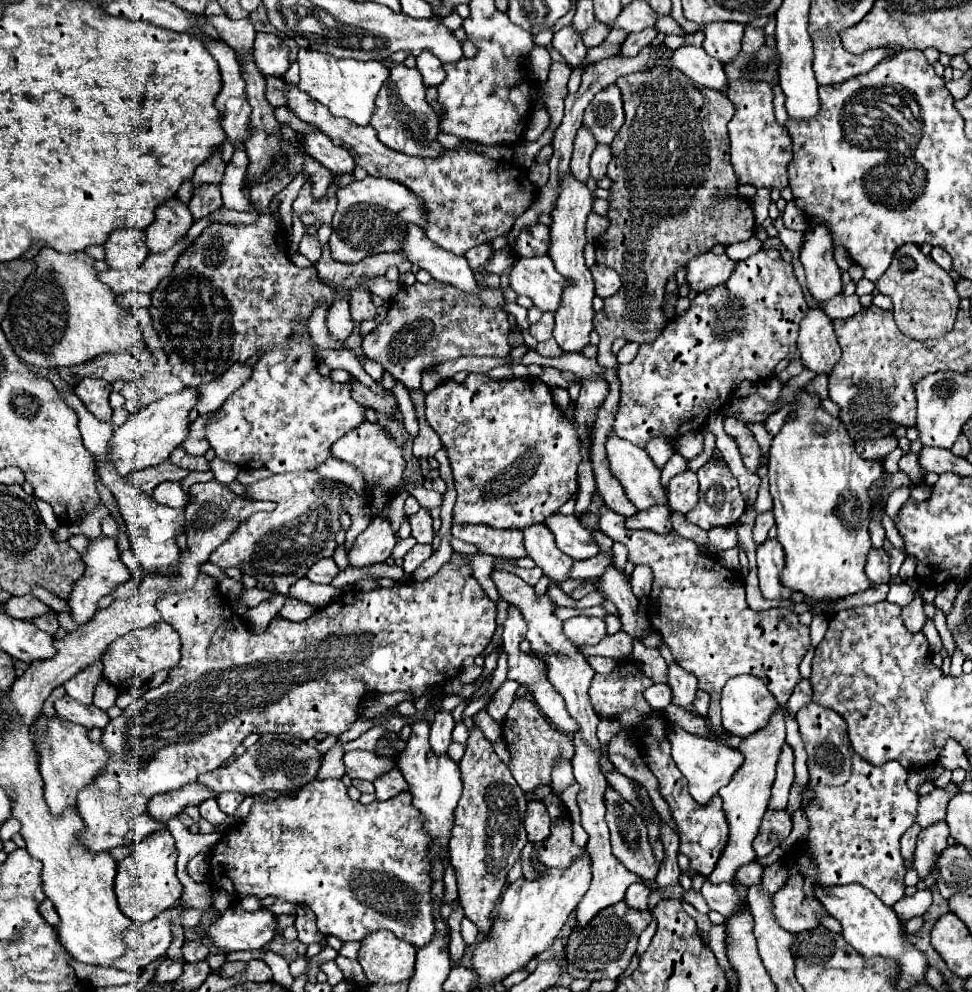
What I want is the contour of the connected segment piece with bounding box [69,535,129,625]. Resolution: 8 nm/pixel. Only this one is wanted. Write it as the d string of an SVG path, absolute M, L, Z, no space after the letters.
M101 535L101 537L97 537L97 539L89 539L89 547L87 547L87 551L83 553L81 559L83 559L83 563L85 563L85 573L83 573L83 577L73 585L73 591L71 591L71 597L69 597L69 607L71 607L71 611L73 611L73 619L75 619L79 625L87 623L87 621L95 615L95 611L97 611L97 601L99 601L103 595L111 593L113 587L117 587L119 583L127 581L127 577L129 577L127 567L125 567L123 561L119 559L117 541L111 539L111 537Z

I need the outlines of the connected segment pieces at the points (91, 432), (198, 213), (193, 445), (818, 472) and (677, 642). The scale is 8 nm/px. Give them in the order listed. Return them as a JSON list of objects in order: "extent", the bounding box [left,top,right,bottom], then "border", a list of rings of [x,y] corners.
[{"extent":[63,391,113,459],"border":[[[73,391],[65,393],[63,399],[69,401],[69,407],[73,407],[73,411],[79,415],[79,431],[83,435],[85,447],[93,455],[97,455],[99,459],[107,459],[107,441],[111,439],[113,425],[111,423],[101,423],[99,419],[93,419],[93,415],[89,415],[81,407],[81,401],[73,395]]]},{"extent":[189,187,221,221],"border":[[[199,187],[189,203],[189,211],[193,215],[193,221],[199,221],[217,209],[221,209],[221,193],[219,187]]]},{"extent":[181,415,209,455],"border":[[[209,415],[195,419],[189,425],[189,435],[181,443],[181,447],[185,449],[187,455],[203,455],[209,449],[209,443],[205,443],[205,419],[209,419]]]},{"extent":[769,395,883,615],"border":[[[797,395],[797,419],[781,427],[779,435],[773,437],[769,451],[769,485],[773,495],[773,513],[777,519],[777,541],[785,549],[785,567],[779,575],[779,583],[791,591],[805,595],[805,601],[811,601],[809,611],[813,615],[833,613],[837,599],[861,593],[871,587],[865,575],[867,553],[871,549],[869,539],[869,487],[883,475],[881,463],[865,463],[855,455],[855,445],[845,435],[841,421],[823,409],[819,409],[819,397]]]},{"extent":[599,507,811,727],"border":[[[601,507],[599,519],[601,531],[609,535],[613,541],[621,541],[629,549],[631,563],[643,563],[653,569],[653,589],[647,601],[647,617],[655,631],[661,633],[665,645],[671,649],[675,663],[681,665],[685,671],[693,673],[699,679],[699,689],[711,695],[709,701],[709,719],[715,727],[721,727],[721,713],[719,713],[719,697],[723,685],[741,673],[749,673],[759,677],[767,689],[773,693],[777,703],[783,707],[791,697],[795,685],[801,681],[799,663],[805,657],[807,649],[811,647],[809,641],[809,627],[801,625],[797,615],[785,607],[767,609],[765,613],[757,613],[749,609],[745,601],[745,585],[739,571],[729,571],[721,567],[715,557],[701,555],[697,545],[677,533],[659,535],[653,531],[631,531],[625,527],[625,517],[617,515],[609,507]]]}]

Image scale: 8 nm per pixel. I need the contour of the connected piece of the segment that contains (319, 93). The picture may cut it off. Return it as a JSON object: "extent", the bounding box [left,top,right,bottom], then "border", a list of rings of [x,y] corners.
{"extent":[297,47,389,125],"border":[[[305,47],[297,53],[299,63],[299,89],[325,105],[331,115],[351,119],[357,125],[367,125],[375,107],[375,97],[381,85],[389,77],[389,69],[379,61],[357,61],[357,59],[337,59],[329,53],[321,51],[305,51]]]}

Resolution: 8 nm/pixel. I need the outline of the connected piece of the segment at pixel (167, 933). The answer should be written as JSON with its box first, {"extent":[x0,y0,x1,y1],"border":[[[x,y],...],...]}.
{"extent":[113,903,189,973],"border":[[[177,903],[175,907],[163,911],[145,925],[131,925],[125,931],[127,951],[123,957],[113,961],[113,967],[121,971],[141,973],[151,961],[165,955],[173,941],[171,925],[183,925],[181,913],[187,909],[189,909],[187,905]]]}

